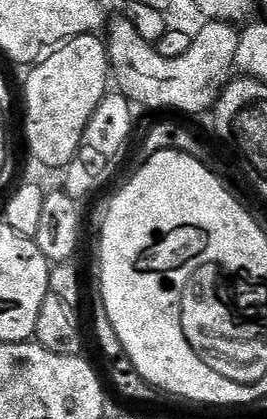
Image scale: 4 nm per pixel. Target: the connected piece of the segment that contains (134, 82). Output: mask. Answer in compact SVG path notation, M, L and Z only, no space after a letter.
M120 16L106 23L105 41L110 73L121 93L132 103L152 106L155 110L180 110L183 114L203 114L212 109L217 101L217 86L232 77L235 65L235 51L223 50L223 42L232 41L230 22L202 23L199 35L191 38L191 46L176 58L166 58L159 54L152 43L147 42L133 28L131 19Z

